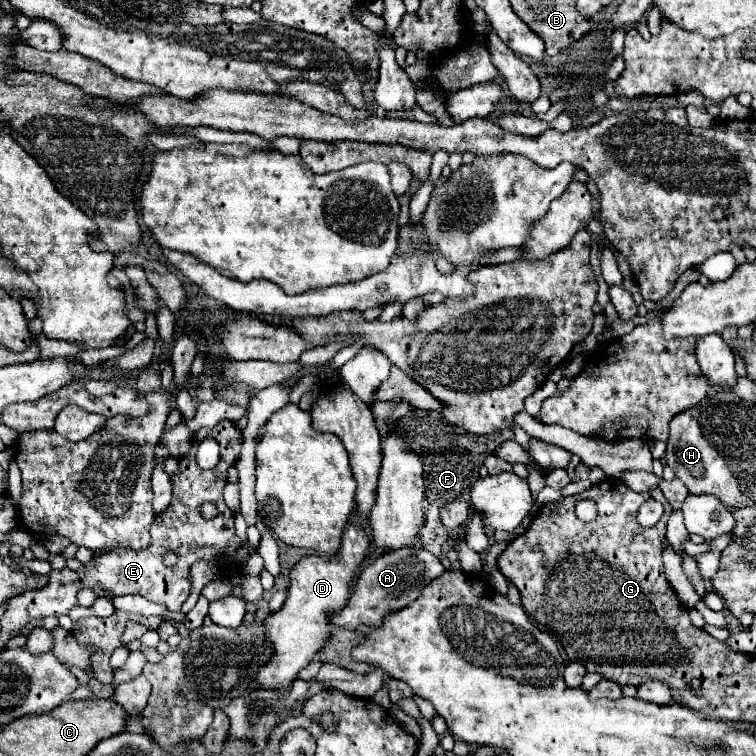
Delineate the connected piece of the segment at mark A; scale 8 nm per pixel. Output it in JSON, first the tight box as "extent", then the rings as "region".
{"extent":[330,548,446,630],"region":[[[400,548],[388,554],[382,554],[360,572],[356,588],[348,600],[348,606],[338,614],[334,614],[330,622],[338,628],[350,628],[350,630],[360,628],[360,624],[380,626],[382,616],[386,612],[408,606],[412,600],[420,596],[422,586],[430,584],[434,578],[438,578],[444,572],[446,568],[440,564],[440,560],[424,548]]]}

